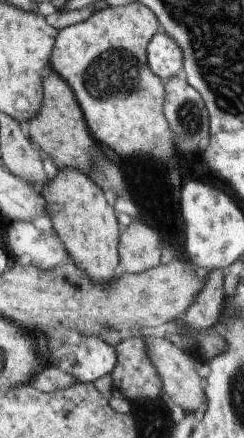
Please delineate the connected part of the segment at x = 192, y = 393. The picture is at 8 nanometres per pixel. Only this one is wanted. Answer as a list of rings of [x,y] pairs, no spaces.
[[[150,332],[146,333],[147,349],[149,349],[149,358],[153,365],[157,367],[158,375],[162,378],[162,387],[165,389],[169,398],[177,406],[181,407],[185,413],[200,415],[206,406],[203,379],[199,377],[192,353],[184,348],[173,345],[167,338],[156,338]]]

